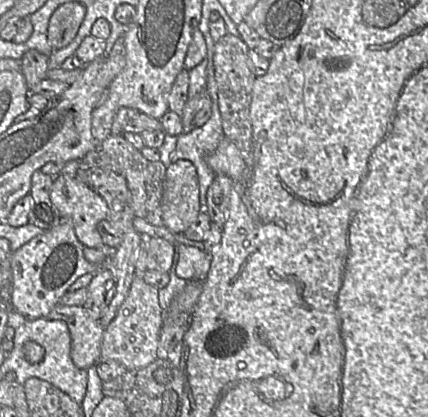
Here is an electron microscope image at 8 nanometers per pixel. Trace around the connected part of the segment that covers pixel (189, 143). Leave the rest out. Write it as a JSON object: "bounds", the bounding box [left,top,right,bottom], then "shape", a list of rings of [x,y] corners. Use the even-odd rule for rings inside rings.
{"bounds":[170,102,222,210],"shape":[[[212,102],[212,115],[209,120],[202,126],[195,127],[190,132],[179,135],[176,147],[170,155],[171,162],[188,160],[195,166],[202,210],[206,206],[207,190],[215,176],[207,160],[222,138],[222,119],[218,102]]]}

